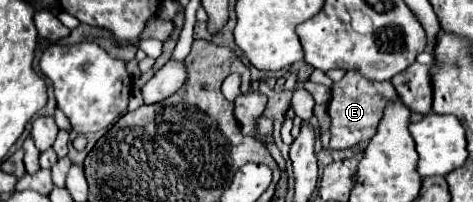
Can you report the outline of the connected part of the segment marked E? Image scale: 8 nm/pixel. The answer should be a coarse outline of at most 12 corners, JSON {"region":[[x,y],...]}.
{"region":[[349,70],[331,86],[331,148],[371,140],[397,100]]}

